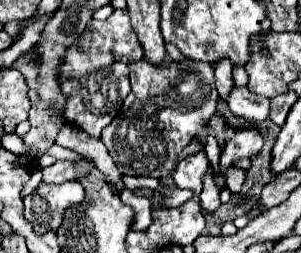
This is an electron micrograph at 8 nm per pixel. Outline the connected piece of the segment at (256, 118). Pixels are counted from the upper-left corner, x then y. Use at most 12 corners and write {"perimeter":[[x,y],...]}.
{"perimeter":[[234,87],[230,111],[252,125],[268,119],[266,97]]}

